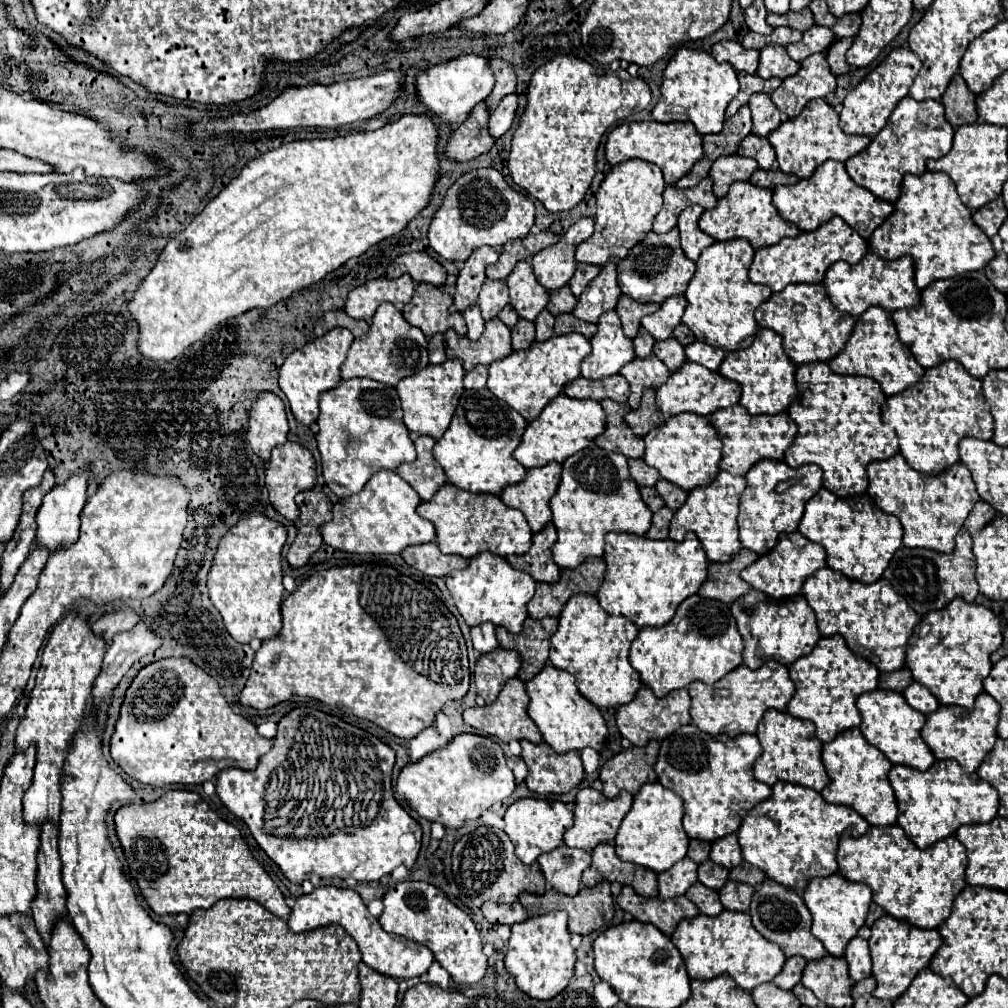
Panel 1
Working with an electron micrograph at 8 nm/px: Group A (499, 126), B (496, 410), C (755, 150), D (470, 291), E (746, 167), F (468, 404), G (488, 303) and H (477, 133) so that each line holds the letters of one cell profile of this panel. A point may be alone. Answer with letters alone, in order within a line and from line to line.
A
B F
C
D
E
G
H

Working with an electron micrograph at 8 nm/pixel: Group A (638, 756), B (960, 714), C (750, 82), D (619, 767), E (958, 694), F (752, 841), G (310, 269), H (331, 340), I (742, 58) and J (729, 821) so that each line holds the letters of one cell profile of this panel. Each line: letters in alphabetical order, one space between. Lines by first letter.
A D
B
C
E
F
G
H
I
J

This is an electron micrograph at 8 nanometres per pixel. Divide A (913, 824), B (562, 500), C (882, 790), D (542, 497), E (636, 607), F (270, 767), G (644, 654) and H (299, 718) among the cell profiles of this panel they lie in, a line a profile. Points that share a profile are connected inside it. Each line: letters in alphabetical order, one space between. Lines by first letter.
A
B
C
D
E
F H
G

